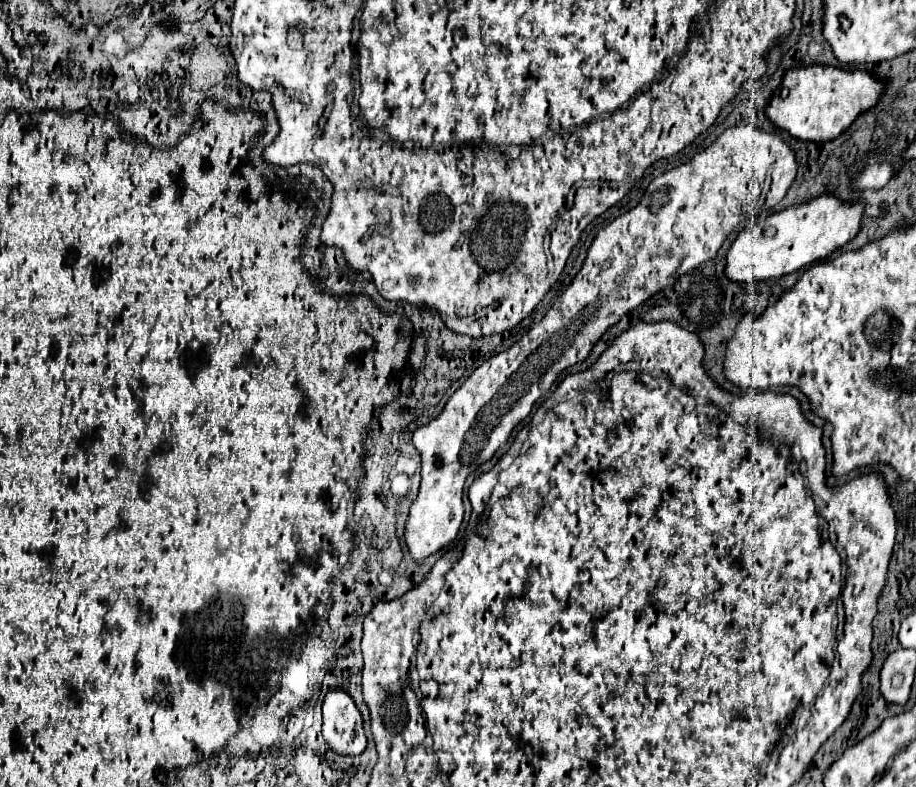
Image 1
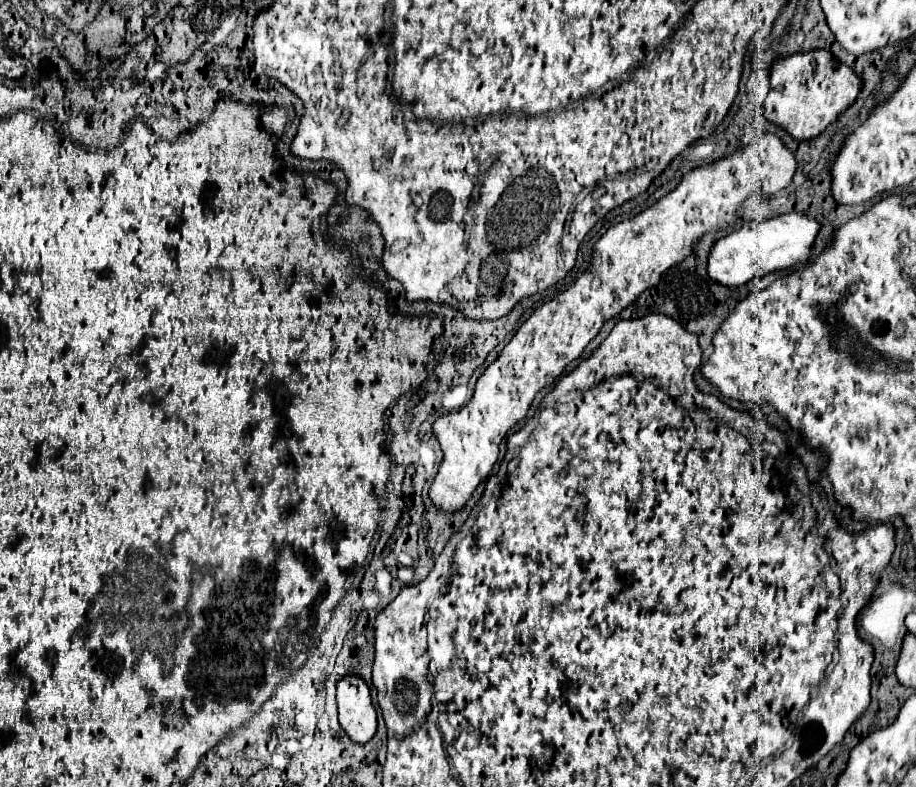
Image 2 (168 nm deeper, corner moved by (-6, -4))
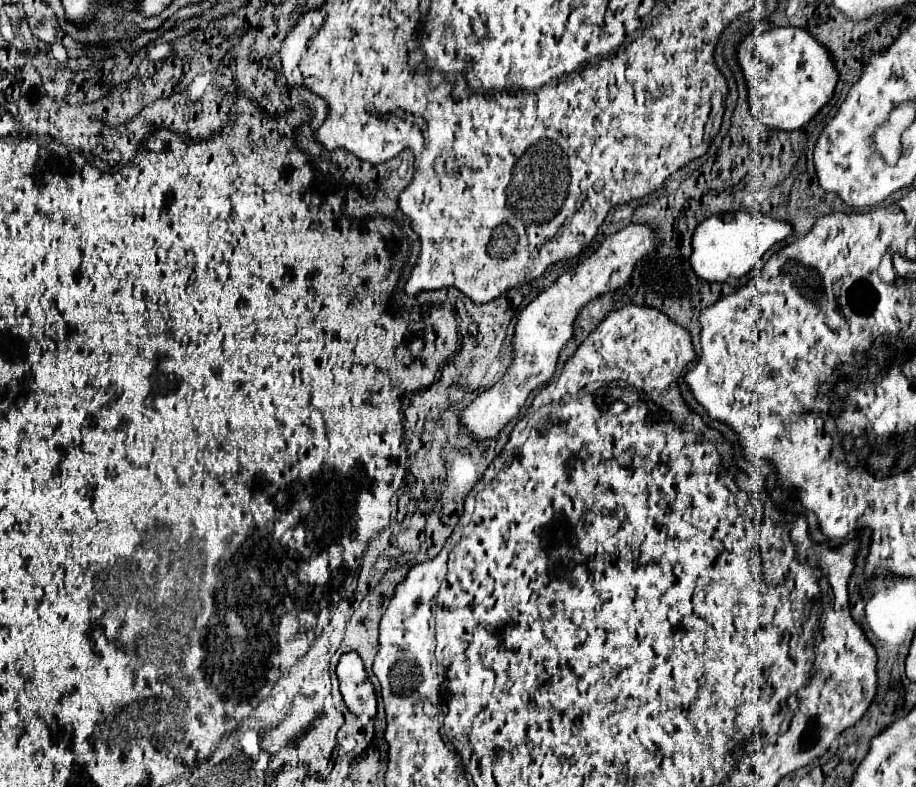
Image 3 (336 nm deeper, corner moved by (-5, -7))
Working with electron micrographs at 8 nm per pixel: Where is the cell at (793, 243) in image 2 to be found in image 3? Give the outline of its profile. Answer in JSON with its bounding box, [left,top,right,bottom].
[690,210,792,282]

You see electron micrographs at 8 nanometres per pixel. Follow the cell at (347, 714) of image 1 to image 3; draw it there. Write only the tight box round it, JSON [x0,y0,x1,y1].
[336,652,376,718]

